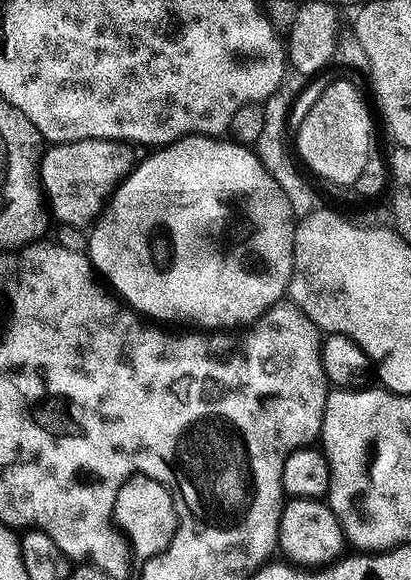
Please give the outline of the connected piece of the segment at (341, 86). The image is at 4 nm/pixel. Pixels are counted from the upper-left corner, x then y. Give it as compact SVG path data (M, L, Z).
M336 79L316 100L300 123L296 147L304 163L316 175L332 183L355 184L366 166L372 147L372 115L360 91L348 79Z

